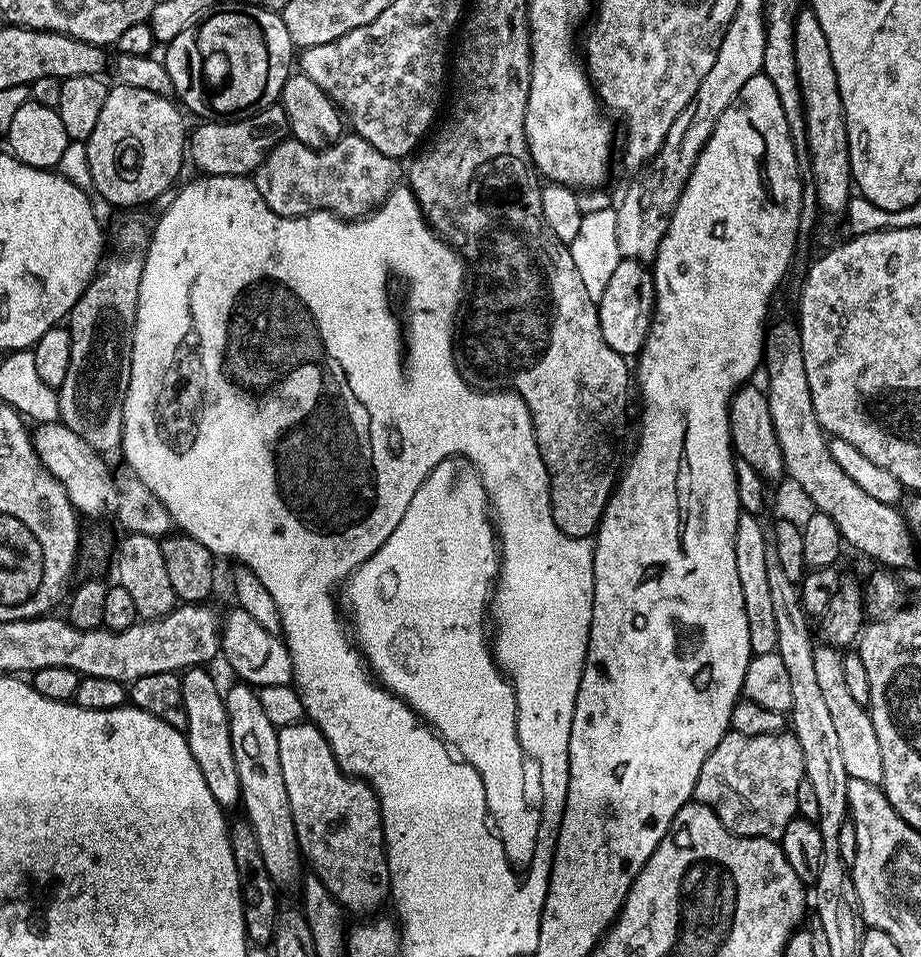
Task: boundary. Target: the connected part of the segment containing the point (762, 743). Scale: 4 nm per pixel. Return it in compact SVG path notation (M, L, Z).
M729 731L702 762L695 799L708 804L734 836L779 838L790 821L797 819L800 784L805 783L802 746L791 731L747 736Z

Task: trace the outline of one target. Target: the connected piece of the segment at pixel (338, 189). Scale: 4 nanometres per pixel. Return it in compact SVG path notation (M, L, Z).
M345 134L328 148L311 148L285 138L264 155L254 183L258 194L279 216L306 216L309 212L335 212L341 218L369 215L401 183L397 157L374 150L361 136Z

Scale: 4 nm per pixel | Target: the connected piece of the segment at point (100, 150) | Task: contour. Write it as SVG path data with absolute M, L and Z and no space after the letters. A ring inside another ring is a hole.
M122 83L109 87L106 106L102 106L102 115L94 126L94 134L90 134L86 142L92 184L100 191L99 199L106 200L113 206L142 204L146 200L158 199L179 178L184 160L186 164L186 128L184 132L183 115L185 113L175 99L162 96L158 92Z

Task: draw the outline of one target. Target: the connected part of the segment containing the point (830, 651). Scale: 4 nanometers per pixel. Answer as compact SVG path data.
M820 642L813 647L812 653L814 675L818 678L822 699L830 710L830 718L834 720L834 731L838 734L838 750L842 750L842 762L846 770L860 778L879 777L882 770L882 750L878 750L878 734L874 734L872 713L854 698L854 694L850 694L850 686L846 686L844 652L833 648L831 644Z

